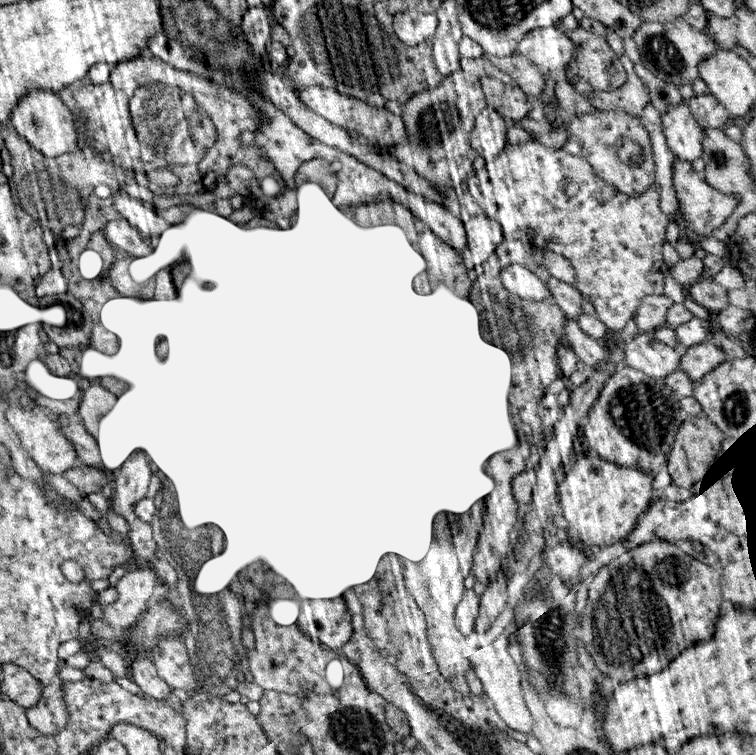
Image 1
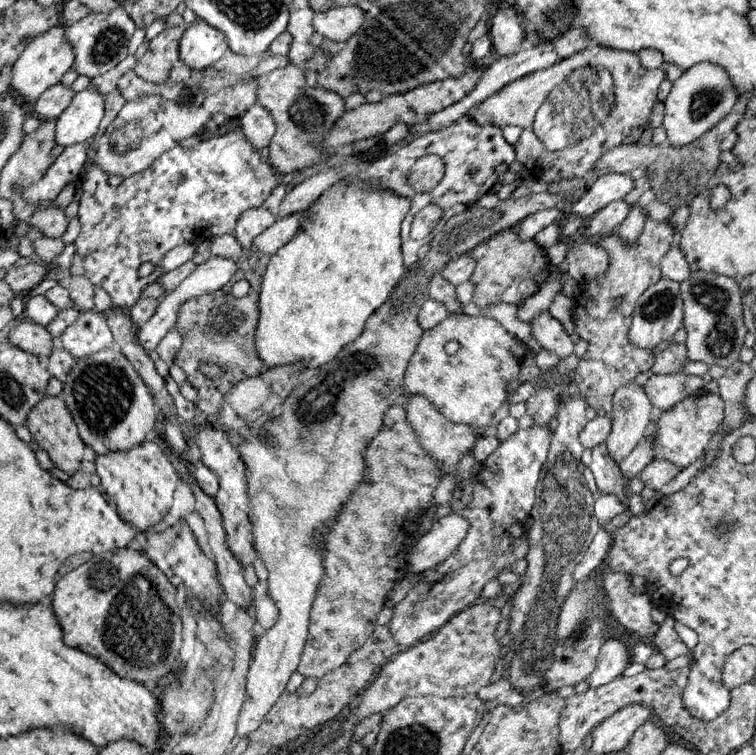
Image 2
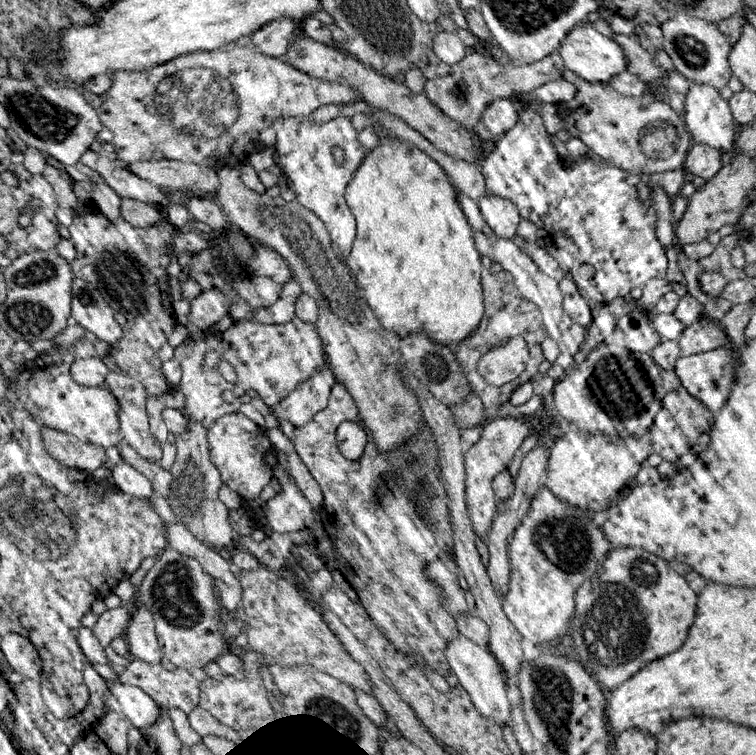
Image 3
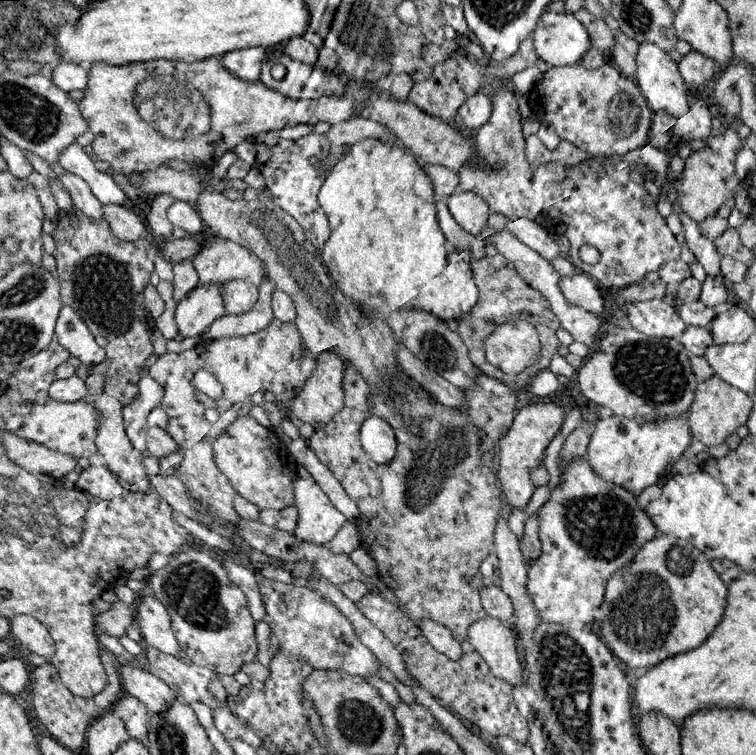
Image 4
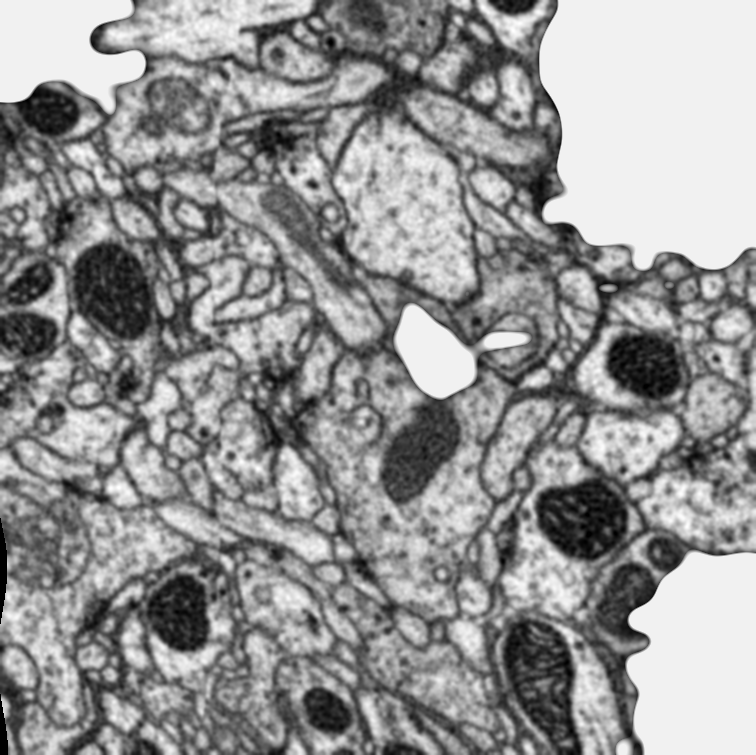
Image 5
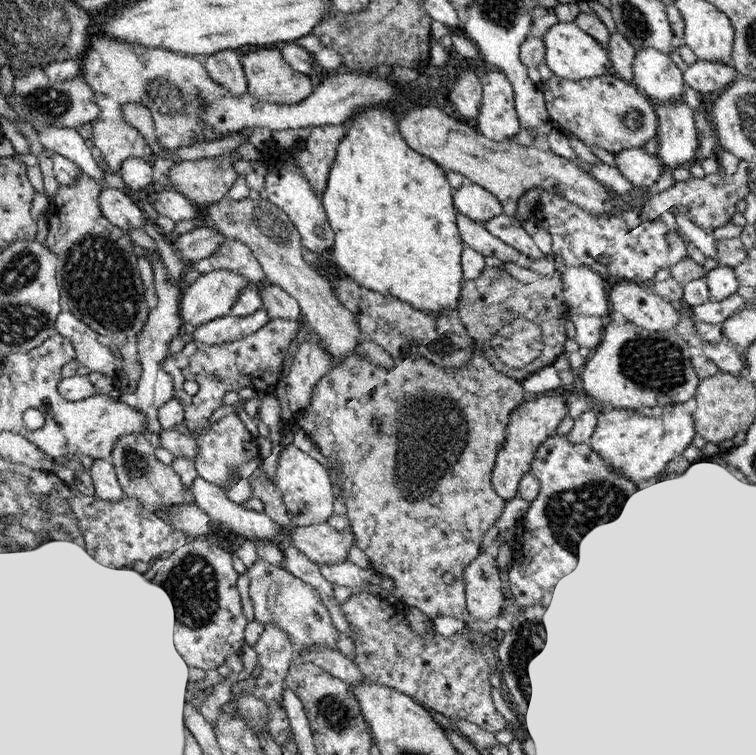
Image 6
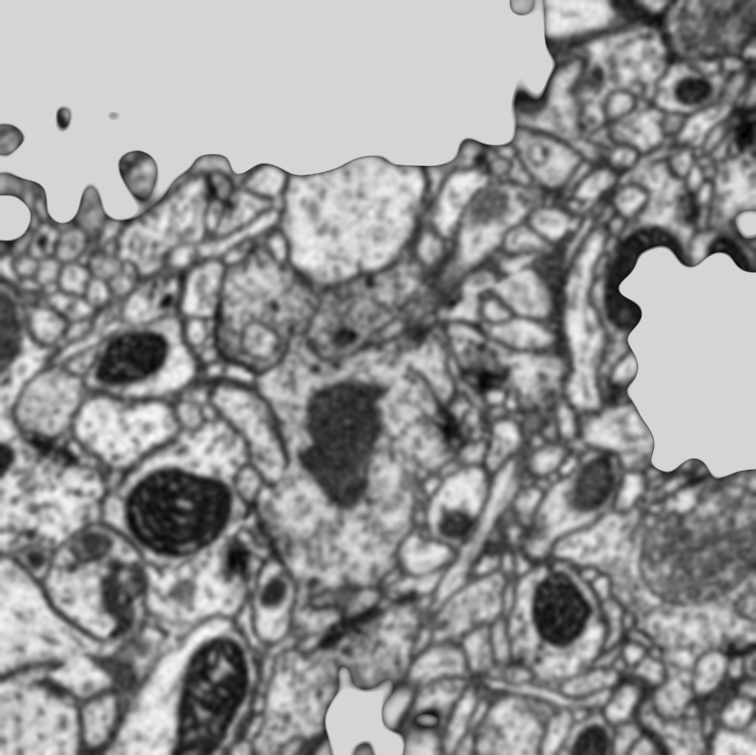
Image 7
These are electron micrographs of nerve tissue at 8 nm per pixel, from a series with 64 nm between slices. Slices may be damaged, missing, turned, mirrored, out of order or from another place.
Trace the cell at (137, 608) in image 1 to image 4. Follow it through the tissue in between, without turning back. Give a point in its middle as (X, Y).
(112, 623)

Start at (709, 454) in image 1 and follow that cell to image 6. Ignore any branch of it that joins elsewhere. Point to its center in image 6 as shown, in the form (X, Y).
(725, 405)

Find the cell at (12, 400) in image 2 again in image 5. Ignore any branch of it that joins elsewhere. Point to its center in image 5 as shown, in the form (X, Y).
(730, 363)

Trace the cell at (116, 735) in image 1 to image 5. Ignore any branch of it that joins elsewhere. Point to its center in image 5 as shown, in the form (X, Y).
(118, 711)

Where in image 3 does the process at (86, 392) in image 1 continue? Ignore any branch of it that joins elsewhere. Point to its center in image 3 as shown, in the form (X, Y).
(131, 400)

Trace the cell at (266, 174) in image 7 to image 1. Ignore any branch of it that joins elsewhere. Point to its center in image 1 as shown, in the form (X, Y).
(485, 236)

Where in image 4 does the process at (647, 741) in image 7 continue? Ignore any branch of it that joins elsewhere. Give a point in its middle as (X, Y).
(106, 735)

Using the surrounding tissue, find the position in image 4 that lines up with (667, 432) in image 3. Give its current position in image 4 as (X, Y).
(705, 422)

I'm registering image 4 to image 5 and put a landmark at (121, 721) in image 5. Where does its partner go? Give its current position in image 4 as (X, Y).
(141, 691)

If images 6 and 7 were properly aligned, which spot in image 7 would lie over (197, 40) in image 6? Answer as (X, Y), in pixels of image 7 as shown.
(560, 29)

